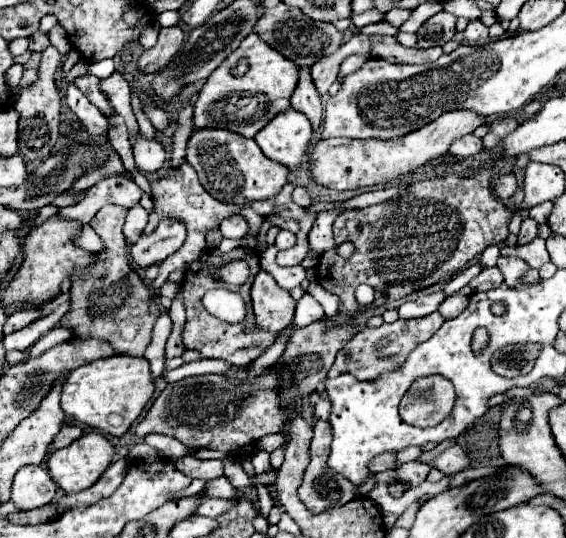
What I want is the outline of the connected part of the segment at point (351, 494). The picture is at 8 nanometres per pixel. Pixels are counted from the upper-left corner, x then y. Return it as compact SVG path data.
M316 421L314 425L314 435L312 435L312 441L310 441L310 465L306 467L306 473L304 473L304 481L302 485L298 487L298 497L300 501L312 511L312 513L322 513L326 511L332 503L348 503L356 497L358 489L356 485L352 485L348 479L344 479L342 475L330 471L326 467L326 457L330 453L330 441L332 441L332 431L330 431L330 423L328 421Z

